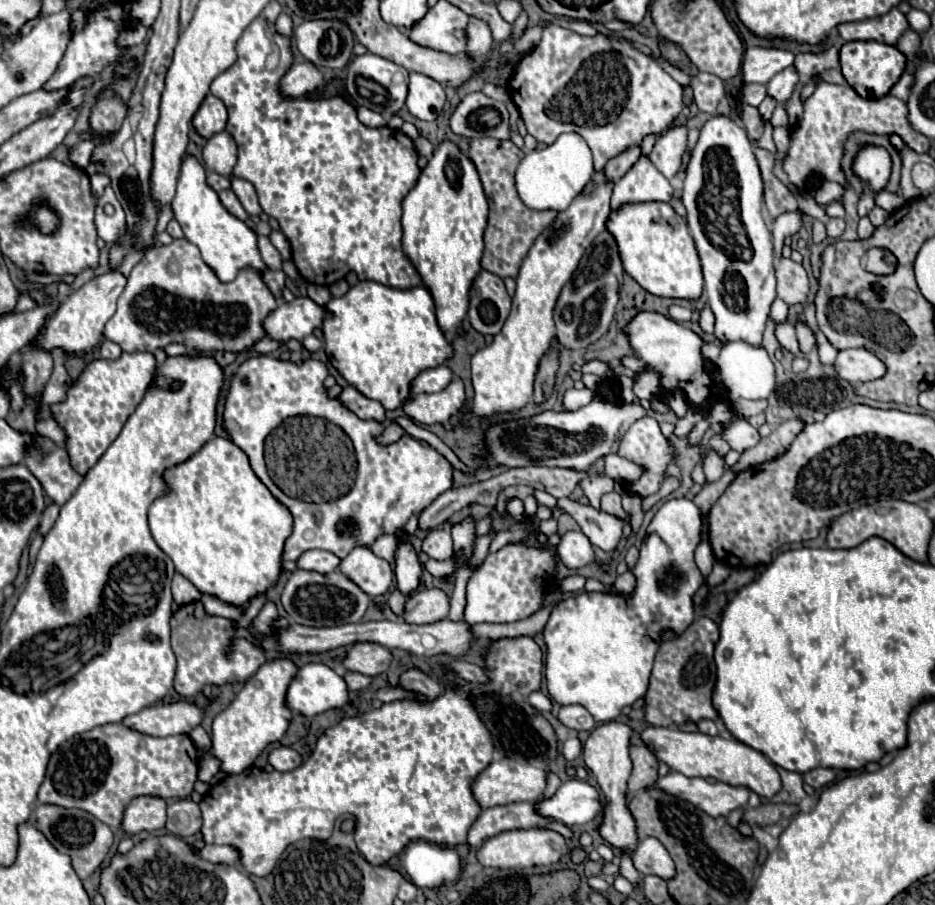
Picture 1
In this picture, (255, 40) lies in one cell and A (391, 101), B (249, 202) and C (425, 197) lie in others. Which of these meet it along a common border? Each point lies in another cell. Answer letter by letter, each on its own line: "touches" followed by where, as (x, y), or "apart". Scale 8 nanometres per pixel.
A: touches (351, 102)
B: touches (253, 187)
C: touches (401, 229)

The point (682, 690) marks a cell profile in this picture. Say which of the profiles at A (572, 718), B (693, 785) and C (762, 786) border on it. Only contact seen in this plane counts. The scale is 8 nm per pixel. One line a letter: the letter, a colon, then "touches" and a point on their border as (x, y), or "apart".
A: apart
B: apart
C: touches (663, 726)

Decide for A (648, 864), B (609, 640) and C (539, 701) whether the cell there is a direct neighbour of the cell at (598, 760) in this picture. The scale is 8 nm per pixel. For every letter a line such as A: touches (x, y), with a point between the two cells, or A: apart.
A: touches (635, 845)
B: touches (607, 721)
C: apart

